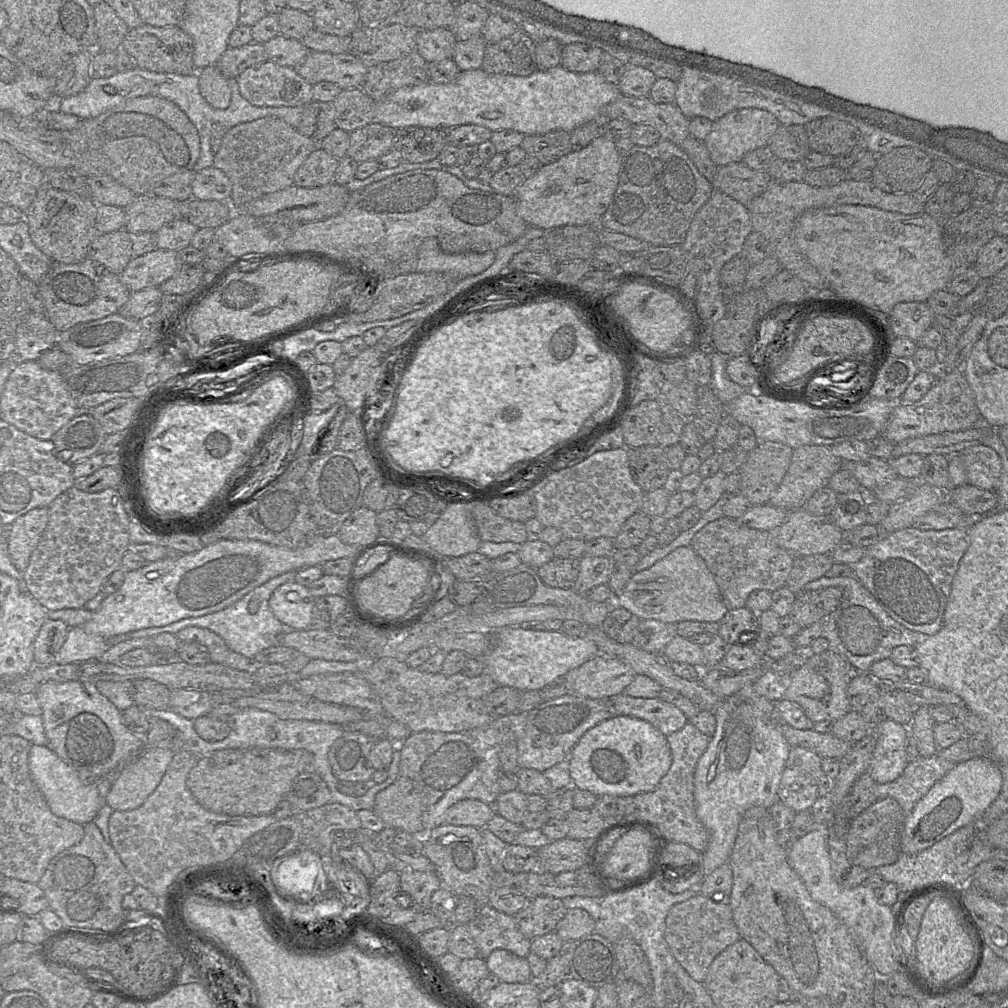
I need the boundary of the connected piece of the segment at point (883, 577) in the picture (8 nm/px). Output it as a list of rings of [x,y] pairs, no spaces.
[[[905,528],[890,533],[878,543],[867,547],[863,557],[854,565],[853,575],[895,621],[909,630],[932,636],[942,627],[952,581],[968,547],[968,529],[922,531]]]

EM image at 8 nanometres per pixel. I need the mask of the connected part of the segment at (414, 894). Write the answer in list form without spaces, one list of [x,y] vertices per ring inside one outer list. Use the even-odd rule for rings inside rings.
[[[403,871],[400,887],[414,899],[420,910],[429,910],[431,897],[442,887],[442,882],[436,872]]]

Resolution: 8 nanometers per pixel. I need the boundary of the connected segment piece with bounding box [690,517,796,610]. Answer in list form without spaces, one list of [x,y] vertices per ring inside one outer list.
[[[728,517],[719,518],[704,526],[694,535],[690,546],[713,574],[728,610],[745,607],[754,590],[773,592],[786,586],[796,559],[775,543],[771,532],[749,528]]]

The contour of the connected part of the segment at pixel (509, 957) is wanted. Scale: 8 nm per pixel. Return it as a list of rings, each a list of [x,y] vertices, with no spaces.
[[[503,949],[494,950],[486,959],[486,964],[489,972],[502,983],[526,983],[532,978],[526,958]]]

